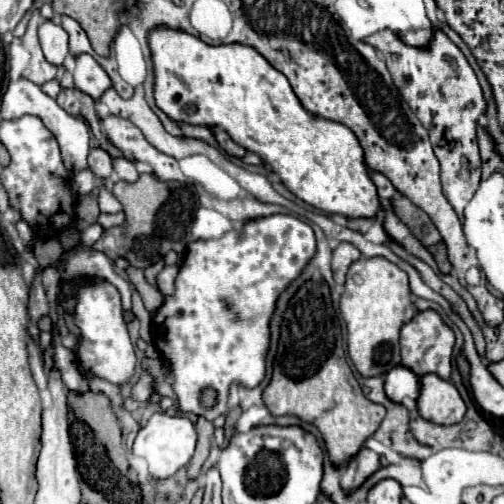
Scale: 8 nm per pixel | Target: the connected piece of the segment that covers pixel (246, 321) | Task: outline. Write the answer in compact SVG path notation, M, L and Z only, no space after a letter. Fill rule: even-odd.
M275 214L275 216L265 216L265 218L259 218L259 220L253 220L253 222L247 222L243 226L243 230L229 230L227 234L223 234L219 240L193 240L189 246L187 246L187 252L185 252L185 258L183 258L183 264L179 268L179 274L175 278L175 292L171 296L165 296L161 308L157 310L157 318L163 318L163 336L161 336L161 358L163 362L169 366L169 370L175 374L175 380L171 384L173 388L173 394L175 394L175 406L177 410L181 412L193 412L197 416L203 416L205 420L215 420L217 416L225 414L225 406L227 406L227 394L229 394L229 386L237 384L237 386L245 386L245 388L255 388L263 382L265 378L265 372L267 372L267 366L265 366L265 358L267 358L267 352L269 350L270 341L270 322L273 312L275 312L275 306L277 306L277 300L281 296L281 292L295 280L303 274L305 266L309 264L309 260L315 256L317 252L317 240L315 240L315 232L313 228L299 220L297 216L291 216L291 214ZM205 386L213 386L217 392L219 392L219 402L215 408L203 408L201 402L199 402L199 392L201 388Z

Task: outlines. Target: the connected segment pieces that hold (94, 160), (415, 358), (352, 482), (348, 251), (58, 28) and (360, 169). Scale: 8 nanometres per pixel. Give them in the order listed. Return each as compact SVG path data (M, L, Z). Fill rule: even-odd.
M95 148L89 152L89 158L87 158L87 164L91 168L91 172L97 176L97 178L109 178L111 172L113 172L113 166L111 166L111 156L101 150L101 148Z
M425 310L415 314L411 322L401 328L401 366L411 368L417 376L437 374L443 380L449 380L451 374L451 354L455 346L453 330L441 320L435 310Z
M361 448L361 452L339 472L341 474L341 488L351 494L353 490L361 488L363 482L379 470L379 456L367 448Z
M341 242L335 250L333 250L333 278L337 284L343 284L345 282L345 274L349 270L349 266L359 260L361 254L359 250L349 244L349 242Z
M45 20L39 26L39 42L41 42L41 48L43 48L47 62L53 66L61 66L65 56L69 54L67 34L65 34L63 26L53 22L53 20Z
M157 26L149 32L149 48L155 72L155 104L173 122L209 128L221 126L233 138L233 142L237 142L245 150L255 152L263 160L263 164L269 166L269 170L279 174L281 182L285 182L285 186L297 198L327 214L343 214L349 218L371 218L377 214L377 188L369 178L363 148L359 146L355 134L339 122L321 120L315 114L307 112L295 96L285 74L273 68L267 58L261 56L253 46L239 42L211 46L185 30Z

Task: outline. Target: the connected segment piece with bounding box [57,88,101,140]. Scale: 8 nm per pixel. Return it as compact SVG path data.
M65 88L57 96L57 104L73 116L83 116L89 122L93 136L97 140L101 138L101 122L95 116L95 102L87 94L81 94L77 88Z

